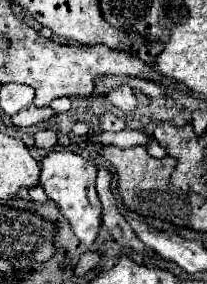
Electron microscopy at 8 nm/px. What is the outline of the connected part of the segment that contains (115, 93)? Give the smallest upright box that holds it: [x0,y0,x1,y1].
[106,84,136,110]

